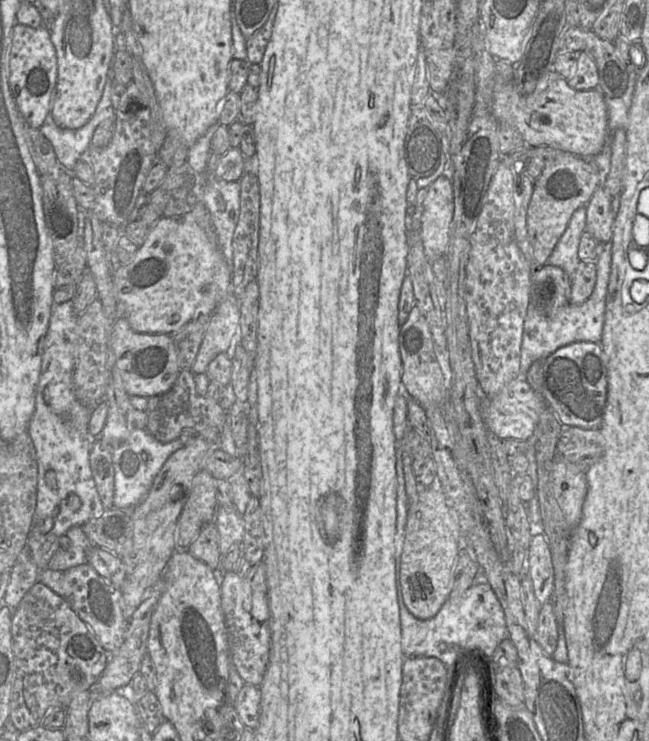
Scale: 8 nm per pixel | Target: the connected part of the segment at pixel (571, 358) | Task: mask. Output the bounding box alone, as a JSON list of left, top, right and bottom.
[522,341,608,430]

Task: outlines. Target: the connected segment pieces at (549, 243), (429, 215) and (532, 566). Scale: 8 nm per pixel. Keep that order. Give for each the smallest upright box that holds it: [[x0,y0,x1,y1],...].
[[526,153,602,264],[421,175,453,261],[527,533,554,605]]

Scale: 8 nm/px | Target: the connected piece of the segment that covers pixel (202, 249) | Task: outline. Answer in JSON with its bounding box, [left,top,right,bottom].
[113,207,231,335]

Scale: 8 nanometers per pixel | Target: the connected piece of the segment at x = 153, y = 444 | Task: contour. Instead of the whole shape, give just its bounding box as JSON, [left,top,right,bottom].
[111,429,184,512]

